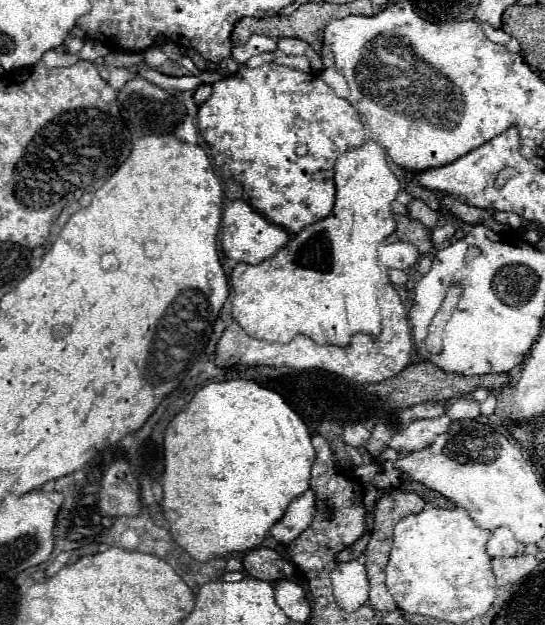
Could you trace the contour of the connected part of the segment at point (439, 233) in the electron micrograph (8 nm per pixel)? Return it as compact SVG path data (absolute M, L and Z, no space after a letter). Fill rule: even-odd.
M452 225L436 227L436 229L432 231L432 237L434 237L434 241L436 241L438 245L440 245L440 243L444 243L444 241L448 241L452 235L454 235L454 227L452 227Z

